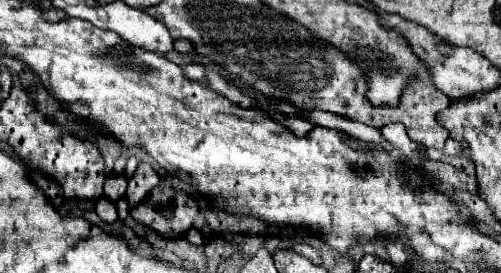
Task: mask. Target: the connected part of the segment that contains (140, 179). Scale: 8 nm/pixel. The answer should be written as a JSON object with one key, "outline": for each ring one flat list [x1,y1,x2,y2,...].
{"outline":[[140,163,132,175,132,179,128,181,128,191,126,191,126,197,128,197,128,205,134,207,138,205,142,199,146,199,146,195,158,187,162,181,162,177,158,175,158,171,150,165,150,163]]}

